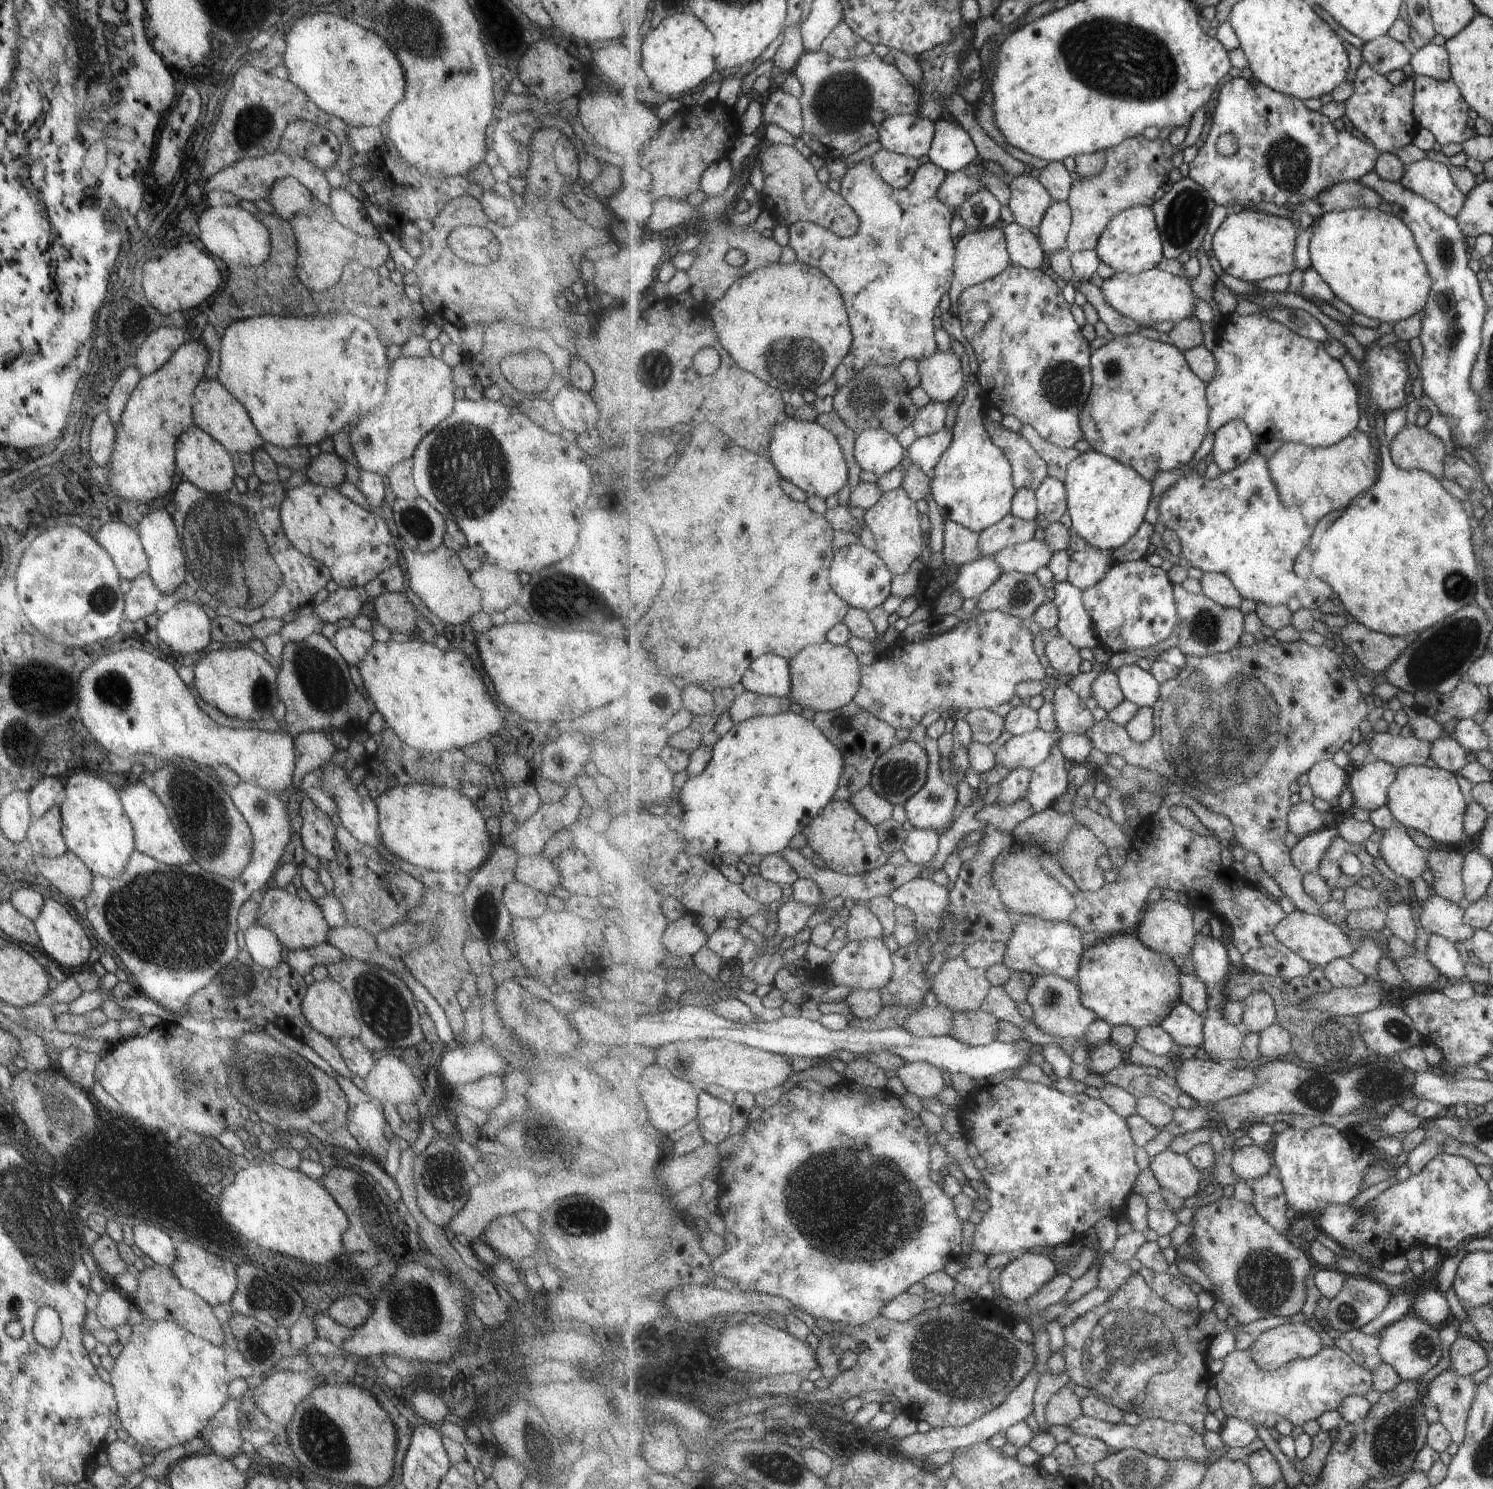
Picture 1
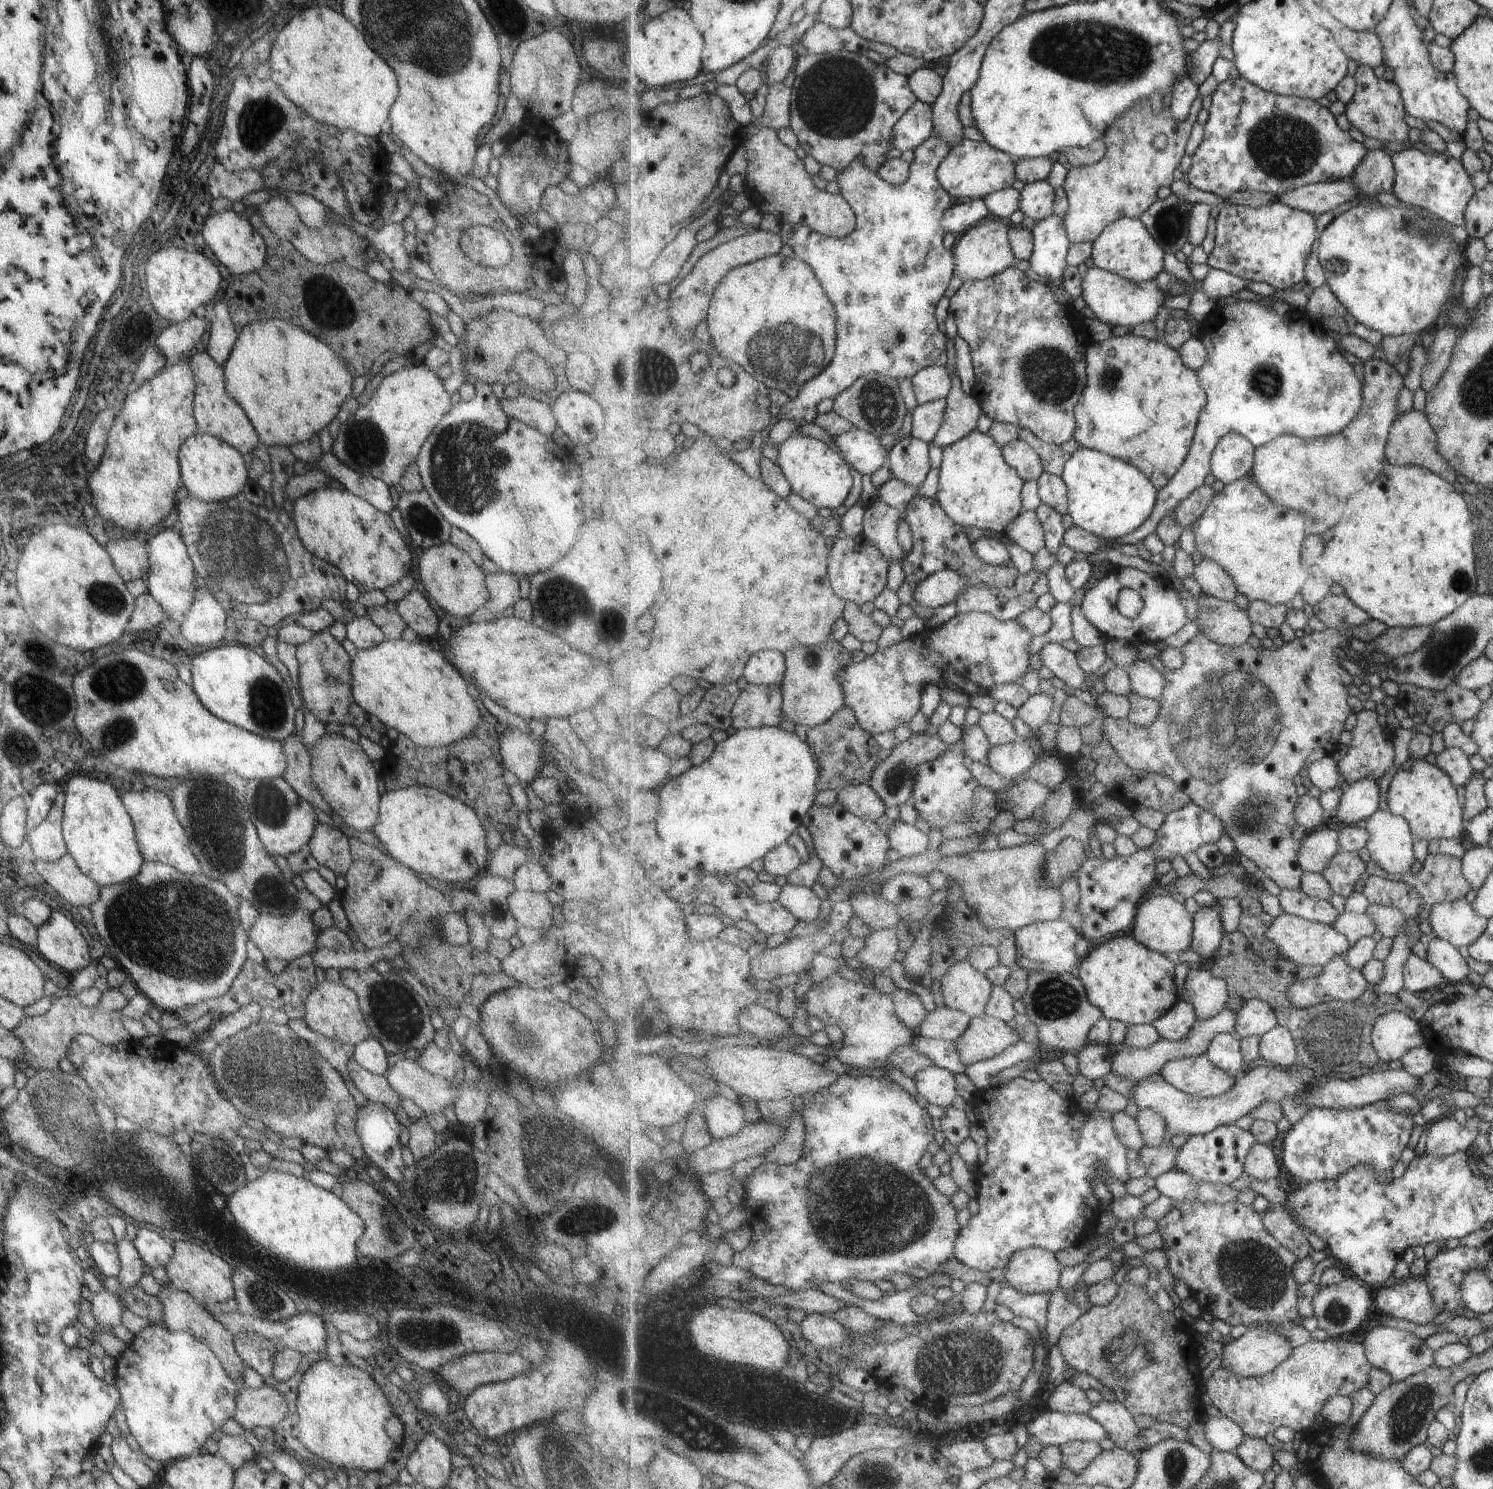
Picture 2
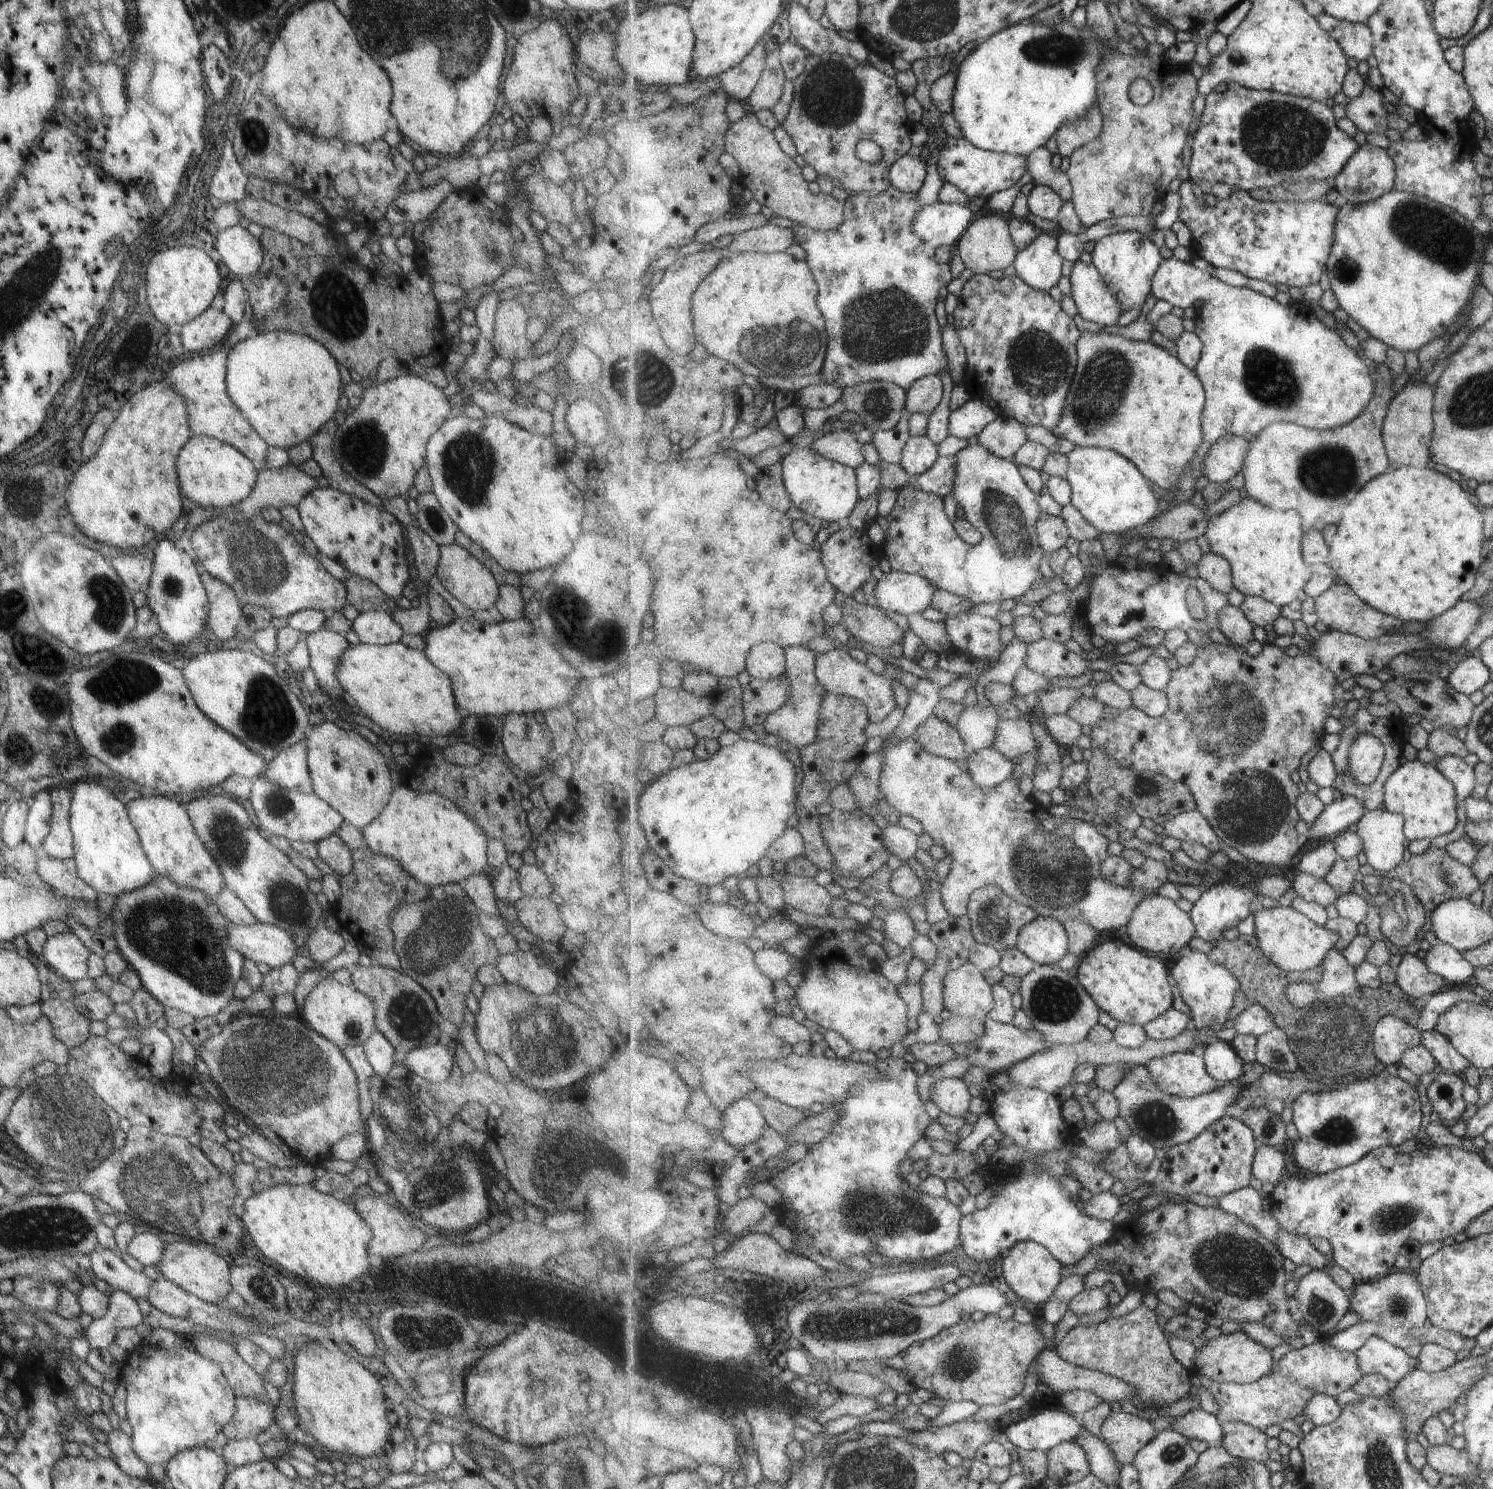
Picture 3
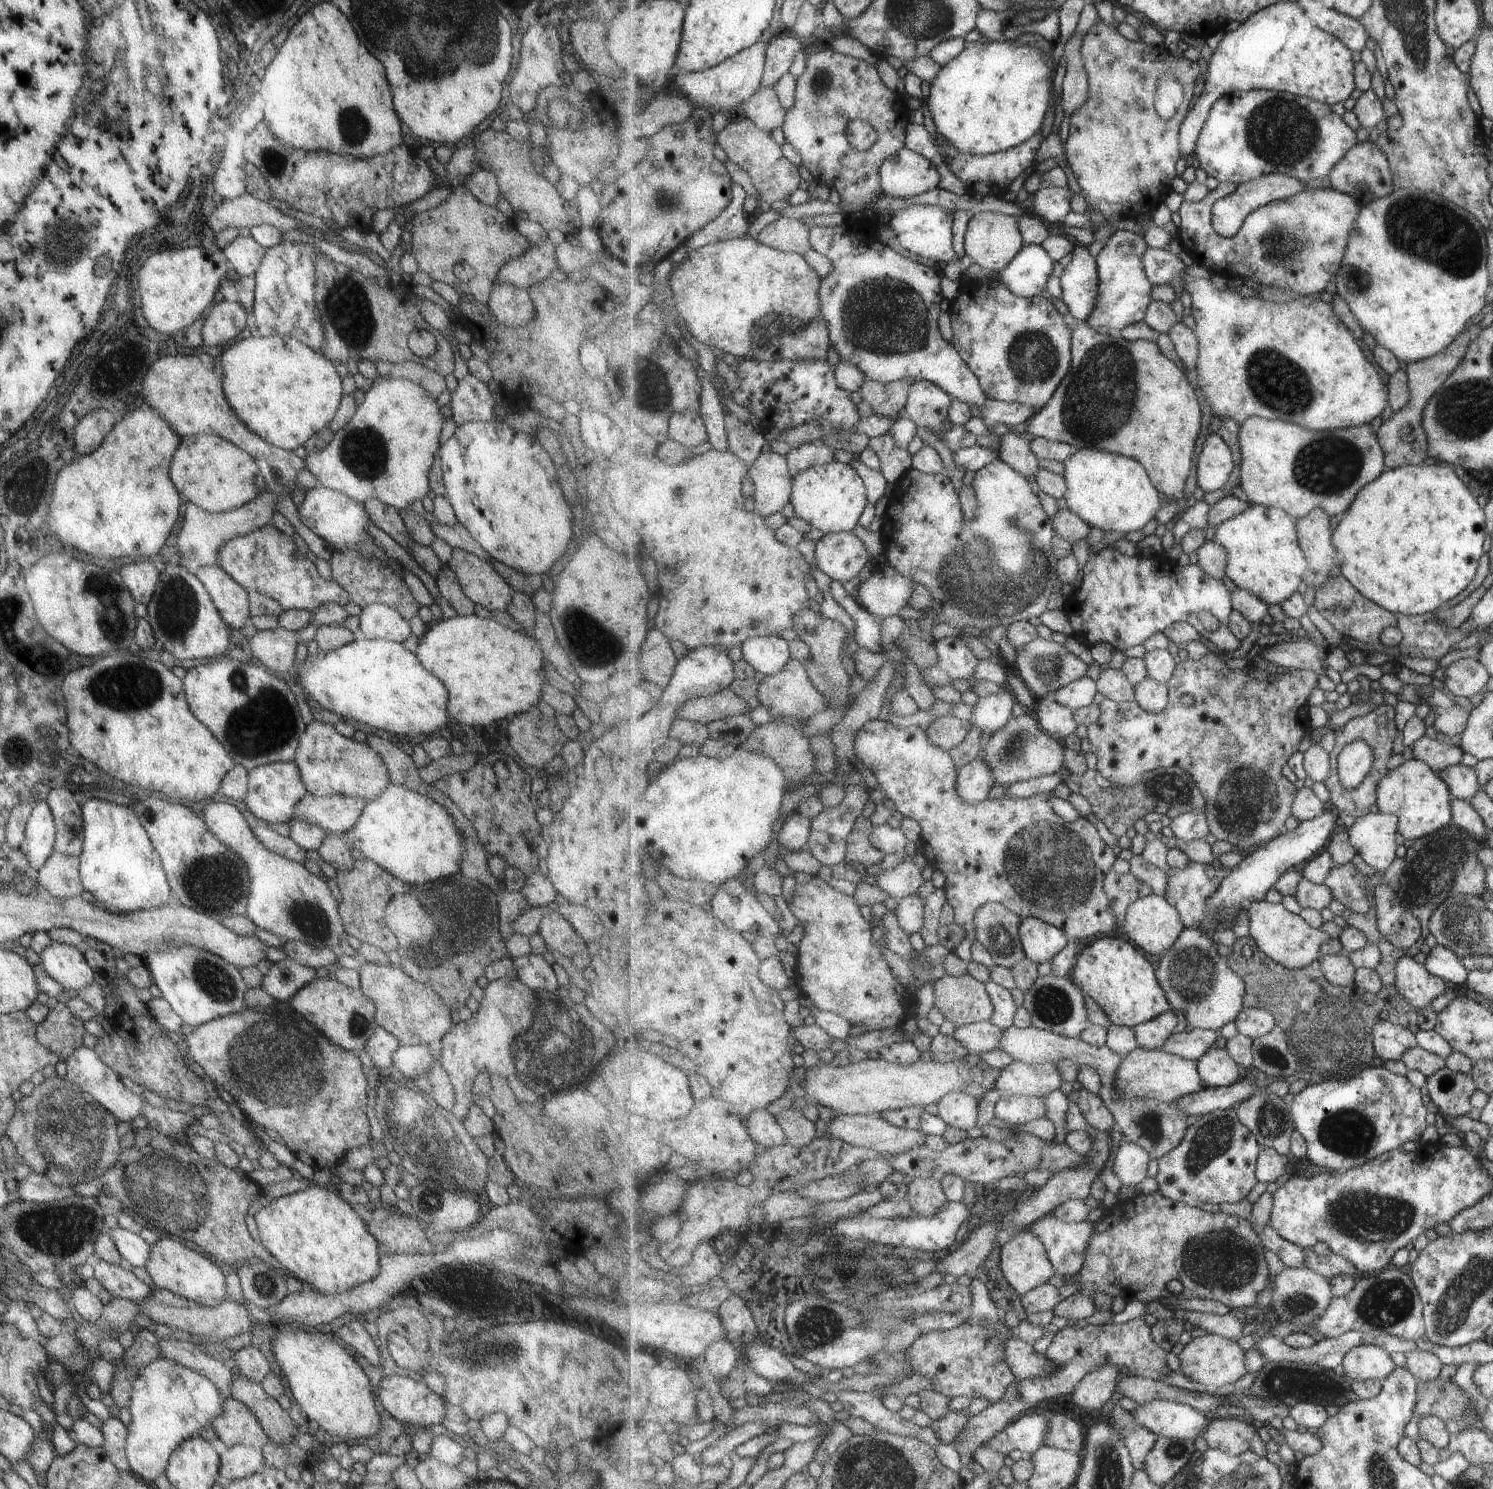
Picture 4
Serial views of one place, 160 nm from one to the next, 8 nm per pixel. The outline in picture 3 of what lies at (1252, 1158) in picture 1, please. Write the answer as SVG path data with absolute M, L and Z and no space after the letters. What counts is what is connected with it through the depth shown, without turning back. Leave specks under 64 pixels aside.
M1259 1145L1254 1159L1254 1177L1262 1183L1277 1186L1283 1180L1285 1156L1270 1145Z

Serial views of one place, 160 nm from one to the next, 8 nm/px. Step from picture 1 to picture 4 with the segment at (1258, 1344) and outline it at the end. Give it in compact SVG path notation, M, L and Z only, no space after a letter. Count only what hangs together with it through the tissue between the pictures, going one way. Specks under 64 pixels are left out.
M1195 1333L1192 1341L1184 1346L1181 1351L1181 1373L1207 1388L1223 1388L1243 1378L1251 1368L1247 1365L1247 1351L1243 1350L1237 1339L1229 1339L1212 1333Z

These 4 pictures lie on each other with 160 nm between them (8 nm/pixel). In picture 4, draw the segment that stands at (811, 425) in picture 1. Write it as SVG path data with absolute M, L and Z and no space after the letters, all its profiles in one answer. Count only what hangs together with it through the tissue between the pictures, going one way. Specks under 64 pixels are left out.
M835 461L830 464L813 466L803 470L792 480L792 506L795 516L808 523L812 529L820 530L824 535L827 535L837 532L849 533L859 527L859 520L861 520L865 508L869 506L869 500L867 500L867 488L863 478L850 464Z

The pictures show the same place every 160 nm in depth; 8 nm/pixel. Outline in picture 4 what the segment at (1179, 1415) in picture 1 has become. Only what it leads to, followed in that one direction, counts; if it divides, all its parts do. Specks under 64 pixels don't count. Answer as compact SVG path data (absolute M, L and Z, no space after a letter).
M1140 1317L1125 1324L1087 1325L1083 1329L1075 1326L1061 1330L1046 1350L1047 1357L1053 1360L1057 1370L1053 1370L1049 1376L1017 1380L1015 1384L1011 1384L1003 1400L993 1403L980 1414L971 1416L967 1428L959 1436L959 1444L953 1445L959 1455L961 1466L969 1467L975 1453L987 1446L987 1442L991 1442L995 1436L999 1436L999 1432L1005 1430L1025 1410L1031 1410L1049 1398L1072 1395L1081 1380L1087 1374L1095 1372L1095 1368L1113 1364L1119 1366L1122 1373L1129 1372L1135 1377L1161 1381L1167 1370L1169 1373L1173 1372L1167 1364L1167 1353L1168 1350L1164 1350L1153 1340L1153 1328Z

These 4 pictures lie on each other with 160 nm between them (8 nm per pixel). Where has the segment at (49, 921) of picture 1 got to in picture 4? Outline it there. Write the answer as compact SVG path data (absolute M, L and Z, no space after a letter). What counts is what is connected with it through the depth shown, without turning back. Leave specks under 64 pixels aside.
M51 941L39 952L39 958L47 976L61 984L64 991L79 991L94 982L93 972L83 958L82 947Z

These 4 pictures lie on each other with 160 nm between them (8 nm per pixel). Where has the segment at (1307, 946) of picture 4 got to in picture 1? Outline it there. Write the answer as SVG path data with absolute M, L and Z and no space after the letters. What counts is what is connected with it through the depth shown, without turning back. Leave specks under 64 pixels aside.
M1297 910L1287 915L1287 918L1275 928L1275 936L1287 948L1298 953L1299 956L1310 961L1313 965L1320 965L1321 967L1325 967L1339 958L1350 958L1358 950L1356 941L1347 936L1339 924L1334 924L1333 921L1326 920L1322 916Z

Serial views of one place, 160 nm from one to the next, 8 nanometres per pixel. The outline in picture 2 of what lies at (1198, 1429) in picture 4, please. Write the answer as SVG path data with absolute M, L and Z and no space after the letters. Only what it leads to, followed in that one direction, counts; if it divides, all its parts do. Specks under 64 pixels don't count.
M1221 1416L1219 1418L1208 1417L1201 1421L1205 1427L1206 1440L1214 1449L1233 1452L1237 1455L1237 1448L1243 1444L1246 1435L1235 1420Z

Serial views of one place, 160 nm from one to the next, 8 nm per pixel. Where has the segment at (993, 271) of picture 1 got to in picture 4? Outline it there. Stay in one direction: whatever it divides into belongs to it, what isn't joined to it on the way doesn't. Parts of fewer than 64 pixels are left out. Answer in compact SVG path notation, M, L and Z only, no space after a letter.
M982 212L972 216L966 230L964 249L979 267L999 273L1022 252L1023 240L1019 217L1007 216L1001 212Z

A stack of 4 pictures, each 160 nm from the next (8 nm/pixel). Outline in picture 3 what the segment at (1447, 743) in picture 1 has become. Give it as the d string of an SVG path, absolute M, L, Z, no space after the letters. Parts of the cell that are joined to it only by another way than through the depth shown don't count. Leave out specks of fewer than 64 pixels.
M1443 756L1437 760L1436 768L1453 782L1458 801L1464 803L1472 797L1477 785L1474 767L1467 764L1466 760L1457 756Z

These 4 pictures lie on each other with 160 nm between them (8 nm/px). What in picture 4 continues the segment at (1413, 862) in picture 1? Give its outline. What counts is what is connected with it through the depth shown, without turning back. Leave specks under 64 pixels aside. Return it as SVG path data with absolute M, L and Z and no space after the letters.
M1380 811L1359 817L1350 827L1351 844L1357 853L1375 870L1389 870L1397 860L1397 840L1399 816Z

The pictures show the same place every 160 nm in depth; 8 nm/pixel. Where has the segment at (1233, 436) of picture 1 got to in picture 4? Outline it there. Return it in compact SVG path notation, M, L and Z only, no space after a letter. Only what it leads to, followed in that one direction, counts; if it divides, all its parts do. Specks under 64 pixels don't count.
M1221 434L1207 438L1197 463L1197 484L1204 493L1225 489L1234 475L1236 455Z

